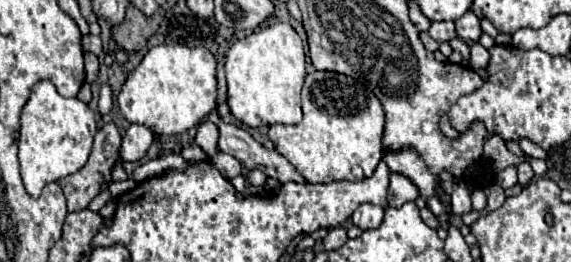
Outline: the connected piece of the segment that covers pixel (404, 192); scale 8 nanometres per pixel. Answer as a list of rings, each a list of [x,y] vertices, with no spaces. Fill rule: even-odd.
[[[390,174],[388,186],[388,206],[402,206],[404,202],[416,200],[418,188],[402,174]]]

